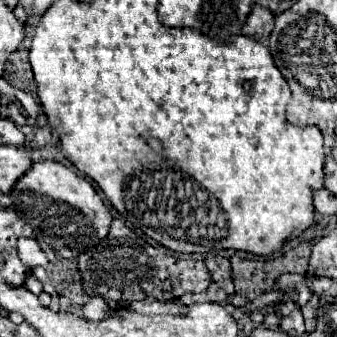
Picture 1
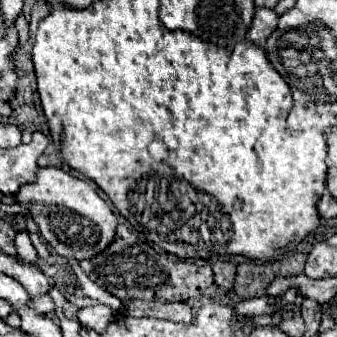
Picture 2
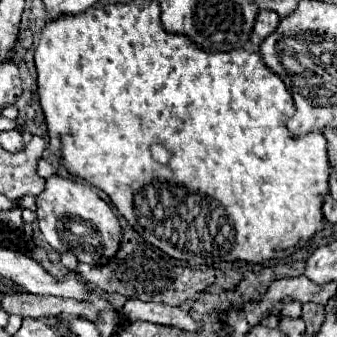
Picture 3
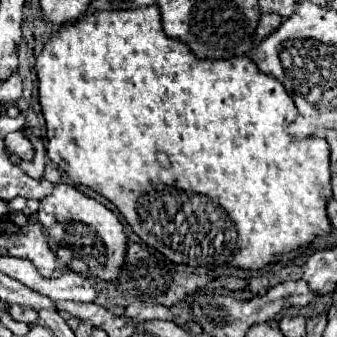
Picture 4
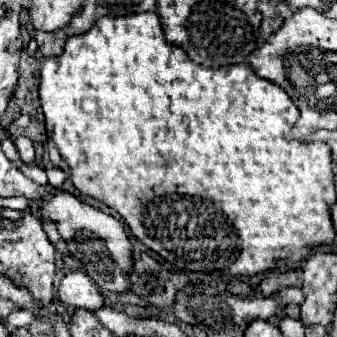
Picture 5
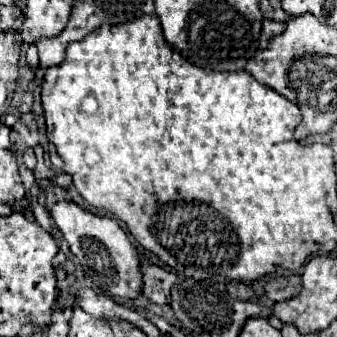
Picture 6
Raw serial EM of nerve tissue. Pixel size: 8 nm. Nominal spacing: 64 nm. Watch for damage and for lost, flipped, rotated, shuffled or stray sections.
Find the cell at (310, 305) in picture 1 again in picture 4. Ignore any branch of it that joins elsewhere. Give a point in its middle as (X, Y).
(315, 325)

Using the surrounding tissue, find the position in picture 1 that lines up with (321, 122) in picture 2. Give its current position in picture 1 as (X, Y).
(321, 122)

